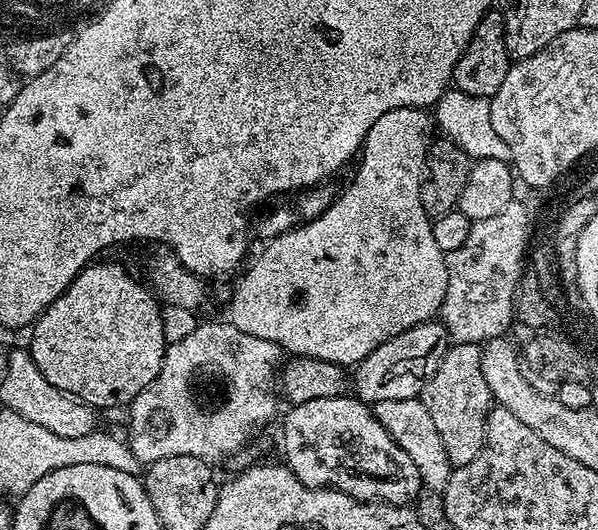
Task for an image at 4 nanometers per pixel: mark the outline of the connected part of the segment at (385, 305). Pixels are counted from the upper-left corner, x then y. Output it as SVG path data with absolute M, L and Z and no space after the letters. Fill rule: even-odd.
M401 107L385 111L385 115L381 115L381 119L373 123L373 127L369 127L367 140L363 142L361 150L361 160L358 162L359 170L356 171L355 178L348 183L347 190L340 197L338 194L332 200L331 206L317 219L296 224L295 228L281 234L280 237L270 238L264 244L267 246L264 247L263 254L248 267L247 274L240 279L239 286L231 297L231 314L229 314L231 324L249 335L257 335L257 339L269 339L269 343L277 343L288 354L297 357L316 357L344 367L354 367L378 345L393 339L393 335L401 335L401 331L409 331L409 327L417 323L432 320L440 312L442 301L445 299L449 271L446 269L445 255L433 239L432 218L427 216L419 194L419 181L423 177L427 148L433 140L431 129L433 130L433 117L427 109Z

